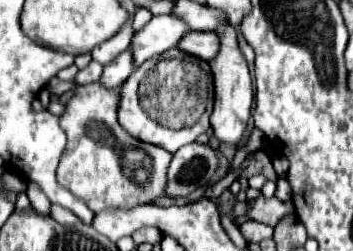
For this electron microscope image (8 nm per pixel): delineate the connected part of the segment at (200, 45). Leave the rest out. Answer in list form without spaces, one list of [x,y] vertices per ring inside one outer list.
[[[190,31],[178,45],[184,53],[200,57],[204,61],[212,61],[220,51],[220,37],[212,31]]]

